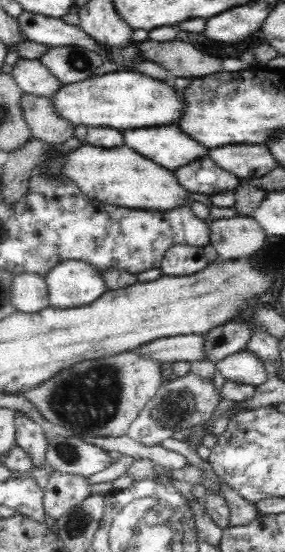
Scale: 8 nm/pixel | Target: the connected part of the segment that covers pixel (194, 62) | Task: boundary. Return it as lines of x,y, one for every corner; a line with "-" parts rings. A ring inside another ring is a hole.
178,38
162,43
148,39
135,42
134,46
142,59
161,65
172,77
200,78
222,68
222,59
199,51

